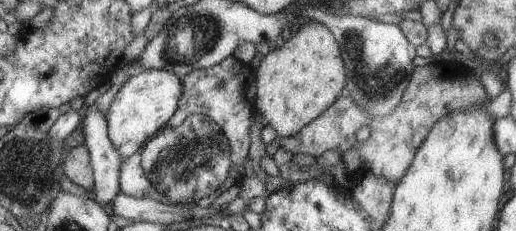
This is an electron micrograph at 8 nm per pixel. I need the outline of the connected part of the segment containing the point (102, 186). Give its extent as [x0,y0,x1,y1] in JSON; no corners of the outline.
[82,104,120,207]

